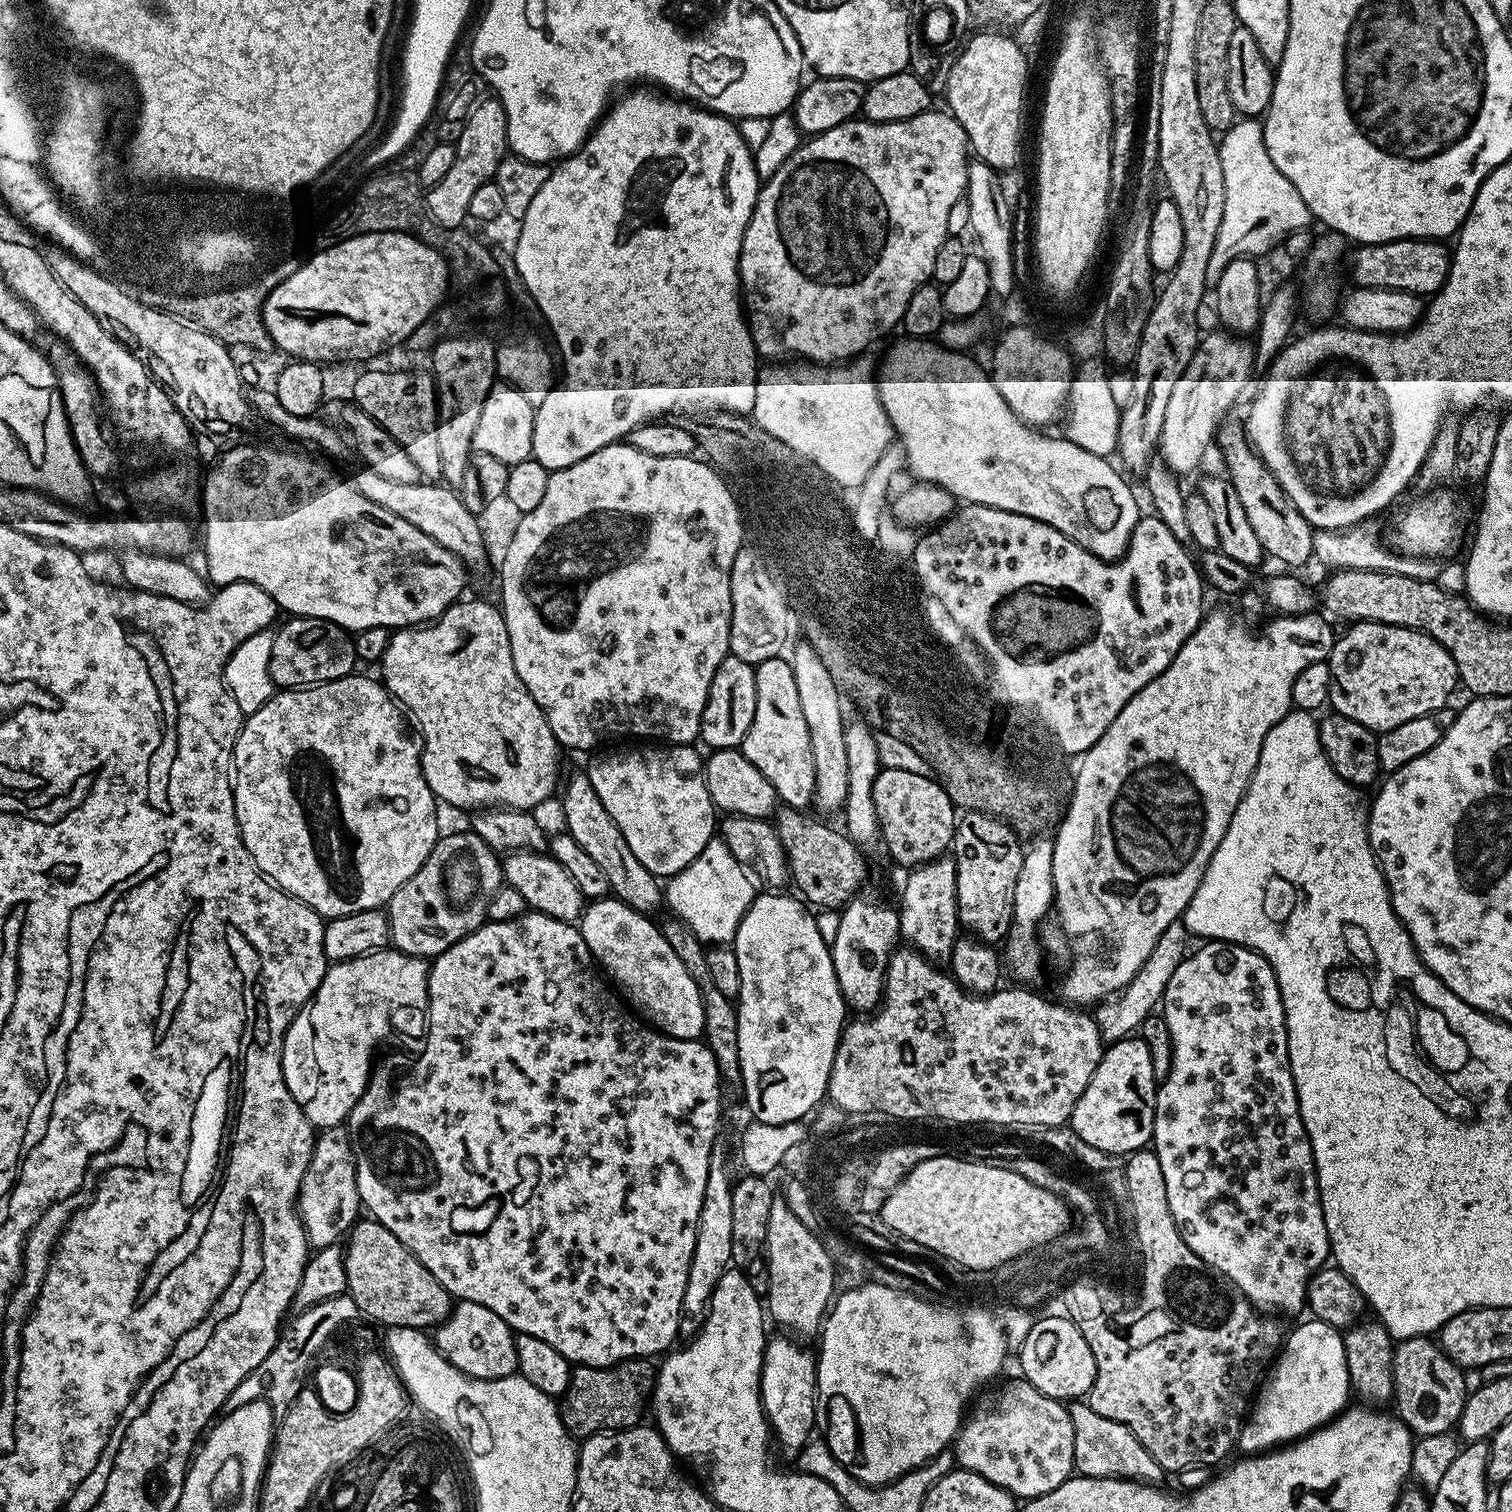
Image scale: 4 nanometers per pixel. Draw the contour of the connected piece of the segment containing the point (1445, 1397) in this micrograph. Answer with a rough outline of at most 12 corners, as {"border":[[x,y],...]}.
{"border":[[1435,1339],[1392,1354],[1395,1415],[1417,1437],[1460,1424],[1465,1373]]}

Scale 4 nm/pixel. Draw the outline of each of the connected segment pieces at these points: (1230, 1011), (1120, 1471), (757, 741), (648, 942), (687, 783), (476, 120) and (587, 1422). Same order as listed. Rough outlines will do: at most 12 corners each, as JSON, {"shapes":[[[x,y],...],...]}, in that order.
{"shapes":[[[1189,951],[1151,1143],[1256,1309],[1329,1263],[1274,970]],[[1073,1403],[1079,1475],[1159,1485],[1166,1470],[1126,1425]],[[755,665],[739,751],[789,808],[816,795],[794,670]],[[618,899],[585,907],[593,961],[653,1029],[700,1040],[704,1007],[670,942]],[[695,747],[596,756],[634,858],[677,876],[717,835]],[[499,99],[472,105],[427,215],[442,227],[469,219],[478,186],[509,151]],[[647,1359],[573,1367],[558,1400],[573,1437],[635,1425],[657,1369]]]}

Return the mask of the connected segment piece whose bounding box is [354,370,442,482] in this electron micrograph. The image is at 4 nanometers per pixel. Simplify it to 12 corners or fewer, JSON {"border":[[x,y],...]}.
{"border":[[360,372],[356,407],[440,480],[436,382],[424,372]]}

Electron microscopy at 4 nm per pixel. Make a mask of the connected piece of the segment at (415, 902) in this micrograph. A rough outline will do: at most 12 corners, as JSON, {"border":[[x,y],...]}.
{"border":[[441,835],[386,911],[391,947],[435,958],[488,920],[499,855]]}

